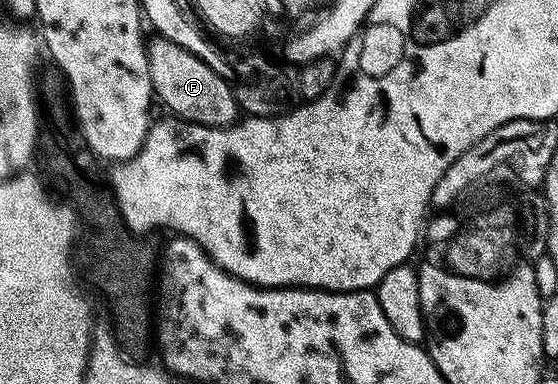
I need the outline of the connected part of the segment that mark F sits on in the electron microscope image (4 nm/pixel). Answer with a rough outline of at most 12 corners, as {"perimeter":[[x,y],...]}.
{"perimeter":[[147,42],[151,88],[174,117],[229,126],[235,91],[193,52]]}

